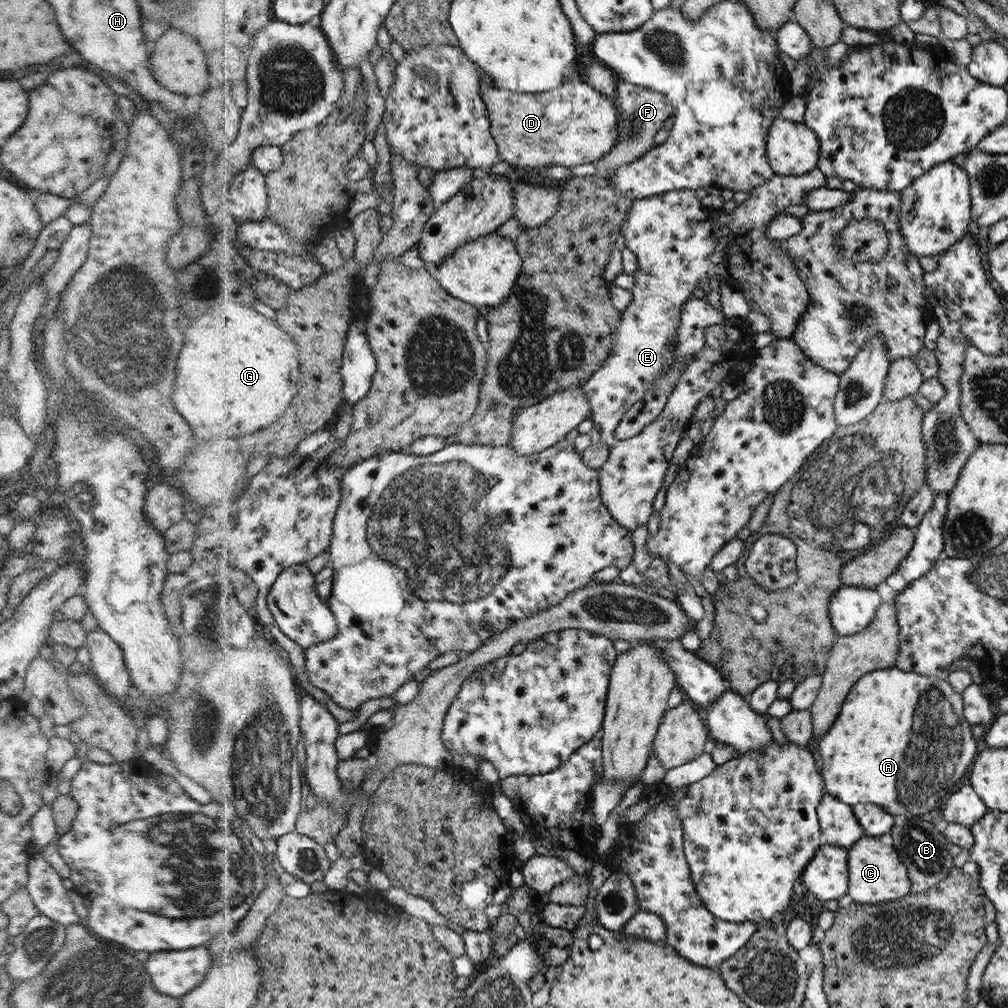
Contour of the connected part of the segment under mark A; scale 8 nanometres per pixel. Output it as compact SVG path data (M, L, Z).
M895 666L864 675L851 690L848 702L844 702L844 714L836 720L836 726L814 745L821 758L826 794L850 806L859 803L880 806L892 816L913 818L936 811L938 802L952 794L952 786L964 778L978 752L972 725L964 722L962 698L946 679L902 671Z

